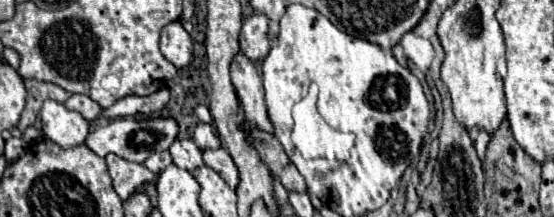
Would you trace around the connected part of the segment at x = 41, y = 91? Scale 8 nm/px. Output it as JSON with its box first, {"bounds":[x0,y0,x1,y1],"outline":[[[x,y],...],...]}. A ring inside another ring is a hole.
{"bounds":[18,79,72,131],"outline":[[[22,79],[24,87],[26,87],[26,107],[20,115],[18,121],[18,129],[24,131],[28,125],[34,123],[34,119],[40,113],[40,107],[46,99],[56,99],[56,101],[66,101],[72,93],[64,91],[62,87],[54,85],[54,83],[46,83],[46,81],[36,81],[36,79]]]}

